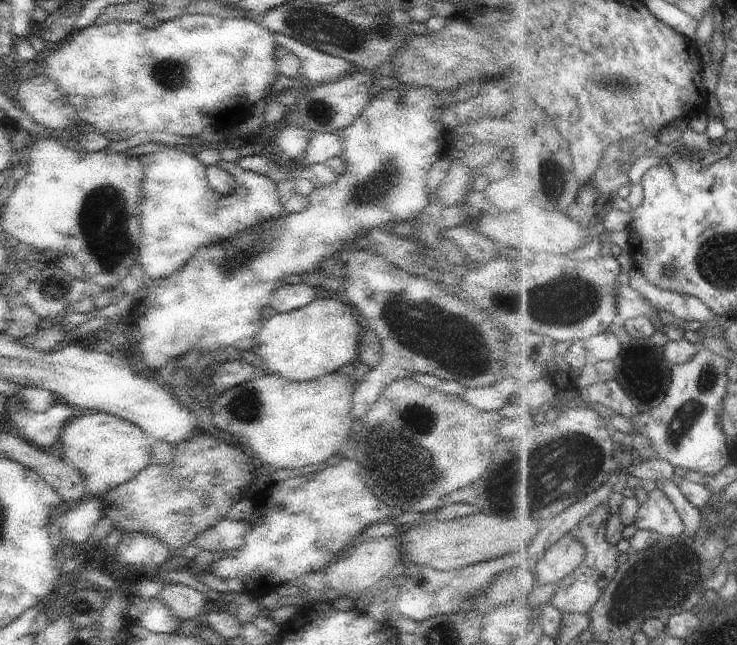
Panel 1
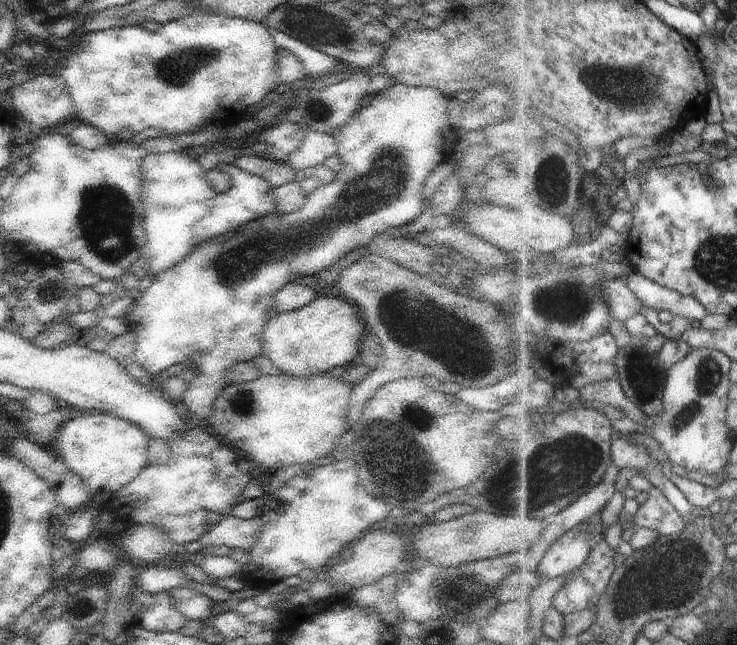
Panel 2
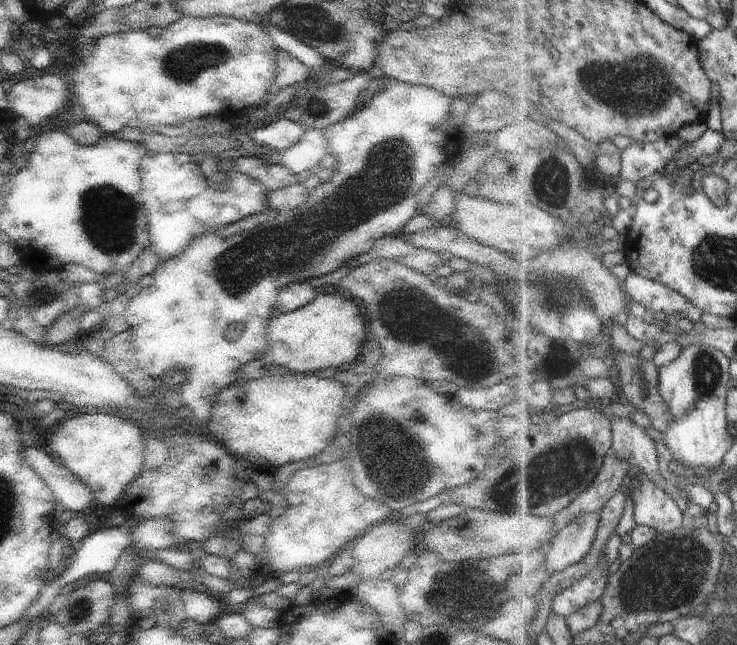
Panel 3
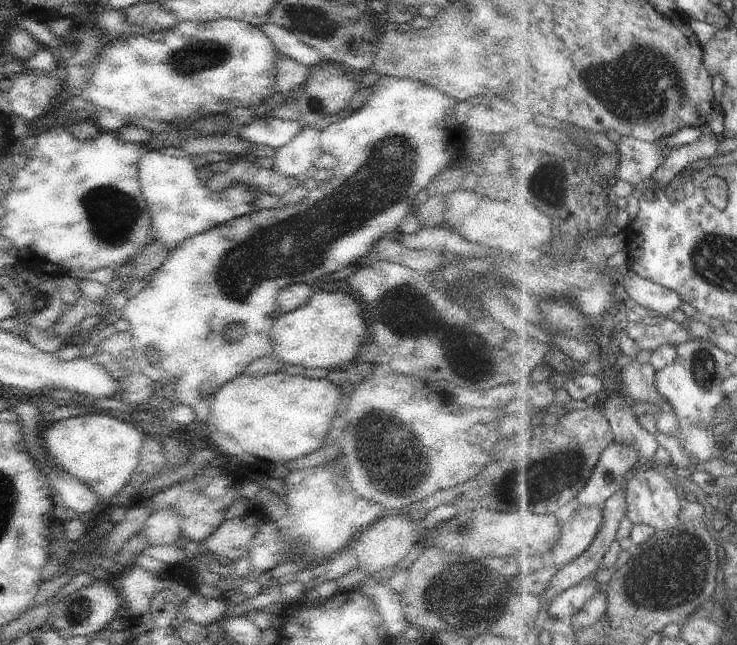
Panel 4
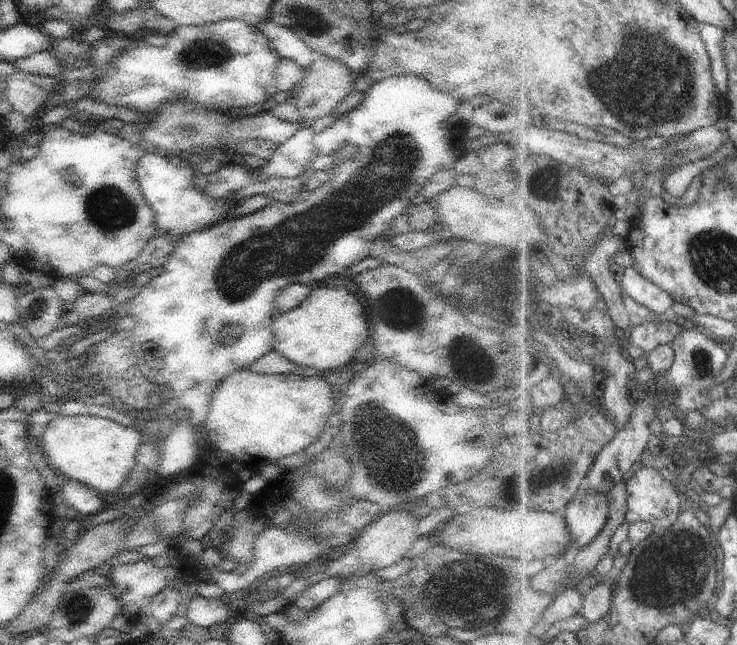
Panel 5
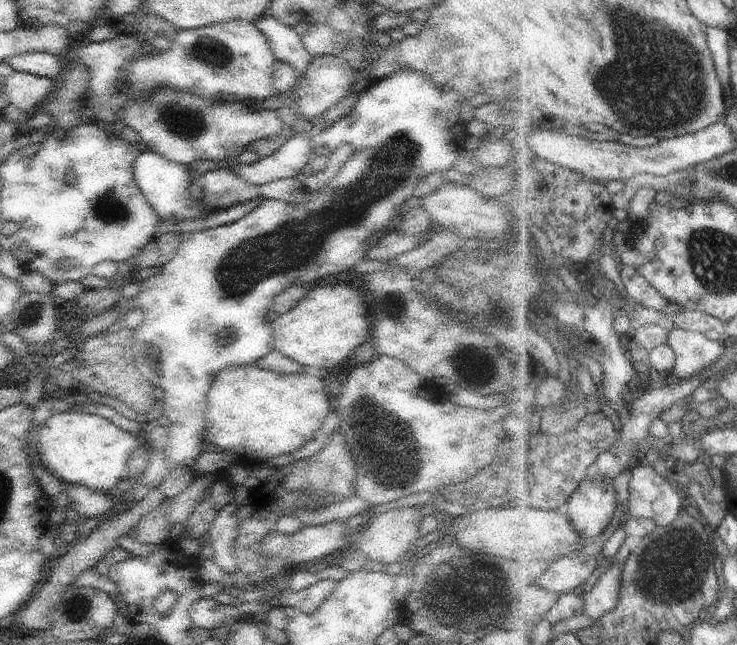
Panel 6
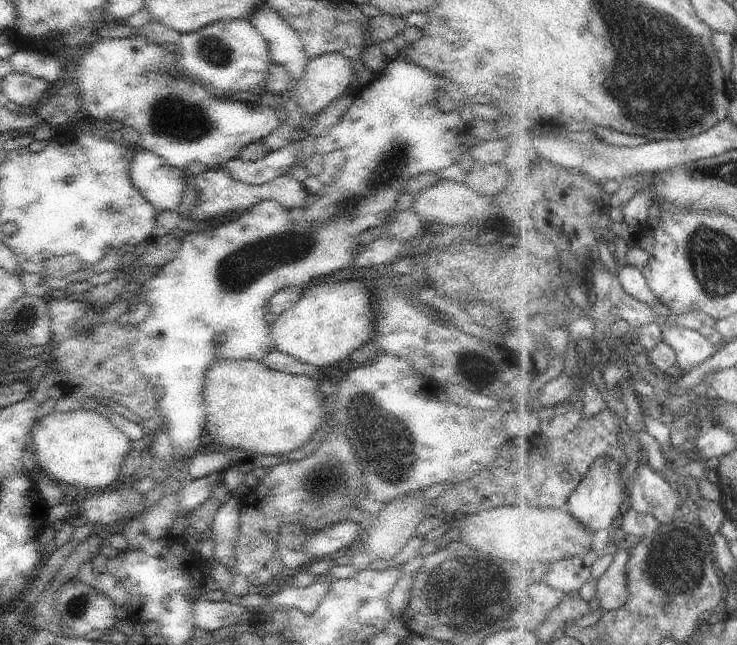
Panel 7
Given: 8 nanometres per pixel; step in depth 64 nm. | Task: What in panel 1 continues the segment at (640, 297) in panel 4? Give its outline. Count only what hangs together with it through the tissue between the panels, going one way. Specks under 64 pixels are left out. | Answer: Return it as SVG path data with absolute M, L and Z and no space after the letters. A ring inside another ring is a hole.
M634 271L627 278L627 283L647 298L657 311L667 310L679 320L698 320L703 323L714 317L713 311L699 297L656 287L641 272Z

